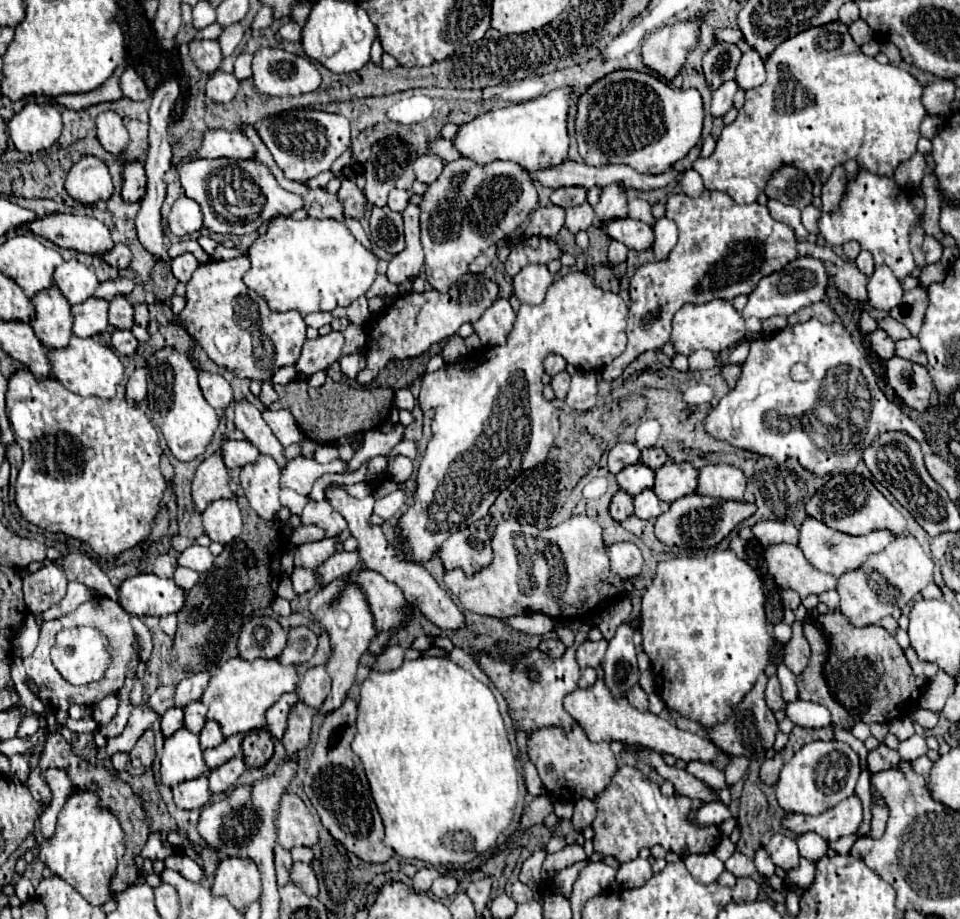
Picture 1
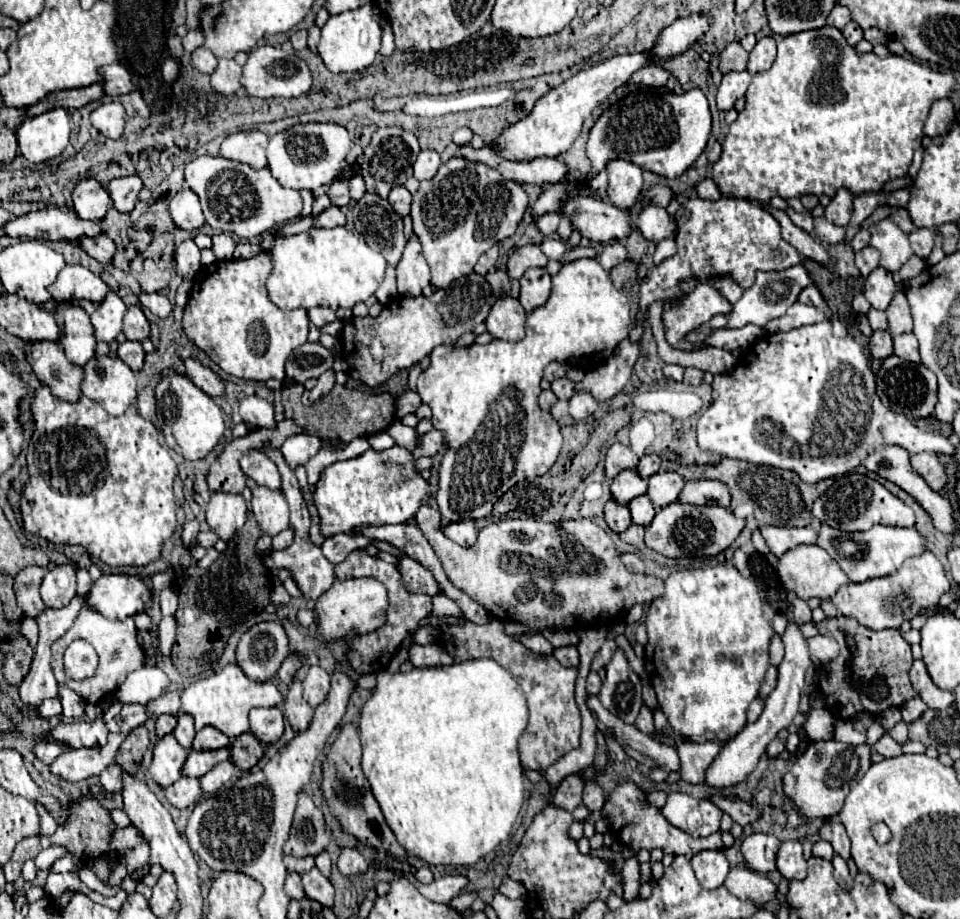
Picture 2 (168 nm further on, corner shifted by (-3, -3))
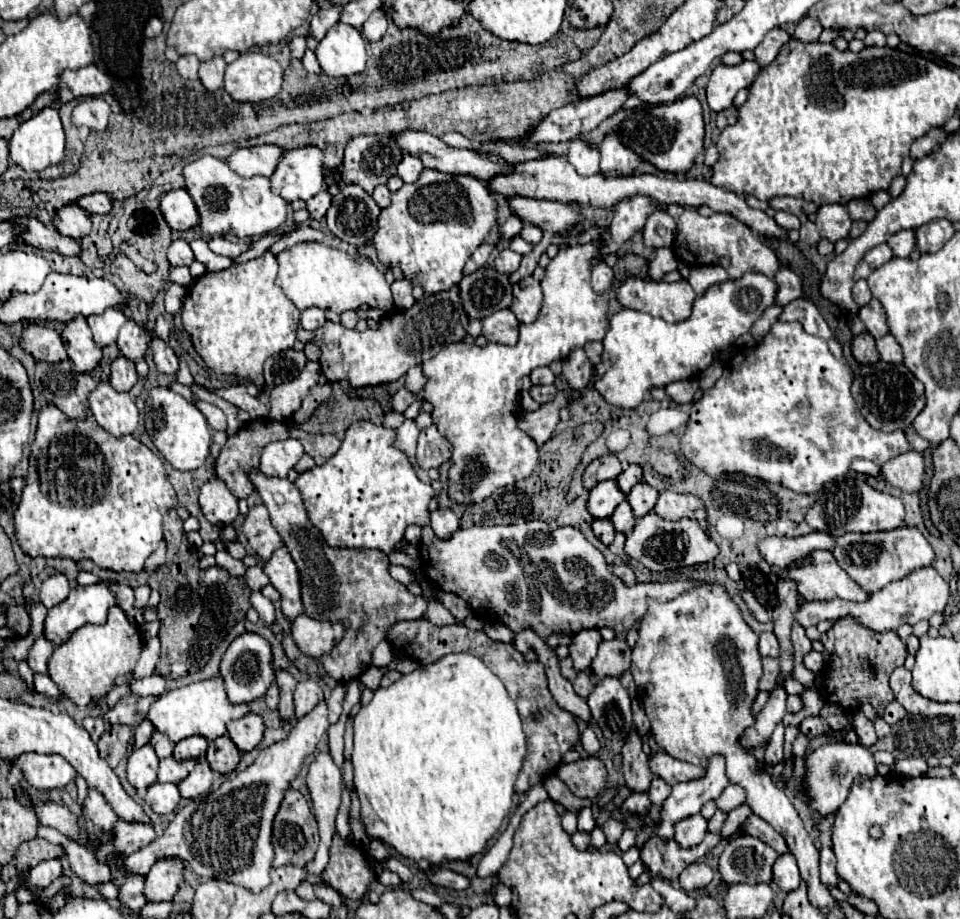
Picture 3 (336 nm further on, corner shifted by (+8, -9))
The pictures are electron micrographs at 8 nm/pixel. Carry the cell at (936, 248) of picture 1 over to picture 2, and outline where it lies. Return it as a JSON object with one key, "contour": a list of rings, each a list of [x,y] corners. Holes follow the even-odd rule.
{"contour":[[[919,228],[917,232],[909,234],[909,240],[911,240],[913,252],[915,252],[919,258],[927,260],[929,254],[931,254],[931,250],[933,250],[933,244],[935,244],[935,240],[933,240],[933,230],[929,230],[929,228]]]}

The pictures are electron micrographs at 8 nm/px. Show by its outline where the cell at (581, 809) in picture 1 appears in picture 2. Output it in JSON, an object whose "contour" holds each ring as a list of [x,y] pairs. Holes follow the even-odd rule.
{"contour":[[[585,780],[585,790],[583,790],[583,806],[595,814],[603,808],[605,802],[605,792],[595,780]]]}

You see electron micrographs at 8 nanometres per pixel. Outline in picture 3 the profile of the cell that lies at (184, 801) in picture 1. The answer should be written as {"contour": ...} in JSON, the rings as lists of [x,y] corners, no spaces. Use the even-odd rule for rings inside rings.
{"contour":[[[154,782],[144,796],[144,802],[156,812],[156,814],[170,814],[178,808],[178,802],[182,800],[176,784],[162,784]]]}

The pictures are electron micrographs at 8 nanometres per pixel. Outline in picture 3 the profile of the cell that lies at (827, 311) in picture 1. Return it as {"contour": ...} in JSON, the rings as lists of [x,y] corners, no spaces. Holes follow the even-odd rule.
{"contour":[[[780,266],[778,272],[774,274],[774,282],[778,286],[778,292],[776,292],[776,304],[778,306],[786,306],[788,302],[802,296],[802,282],[790,268]]]}

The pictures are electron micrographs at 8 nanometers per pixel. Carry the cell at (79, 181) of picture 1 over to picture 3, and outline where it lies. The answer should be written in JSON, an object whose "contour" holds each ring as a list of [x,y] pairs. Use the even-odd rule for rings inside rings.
{"contour":[[[68,204],[60,208],[54,216],[54,226],[62,236],[68,236],[74,240],[84,238],[86,234],[90,234],[90,228],[92,228],[88,214],[80,210],[80,206],[76,204]]]}

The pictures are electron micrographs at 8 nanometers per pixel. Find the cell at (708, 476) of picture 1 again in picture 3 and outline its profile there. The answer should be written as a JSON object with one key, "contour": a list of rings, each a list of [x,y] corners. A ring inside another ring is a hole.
{"contour":[[[672,490],[660,492],[654,512],[666,520],[680,520],[680,518],[690,518],[698,522],[706,520],[704,504],[700,502],[700,498],[696,498],[694,494],[678,494]]]}

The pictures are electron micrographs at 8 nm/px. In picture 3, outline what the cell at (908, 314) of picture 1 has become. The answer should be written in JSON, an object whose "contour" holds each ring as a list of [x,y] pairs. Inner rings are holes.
{"contour":[[[872,298],[870,304],[862,306],[860,312],[858,312],[860,320],[864,322],[866,330],[874,336],[874,338],[882,338],[884,334],[888,334],[888,322],[886,322],[886,314],[884,314],[884,308],[882,304]]]}

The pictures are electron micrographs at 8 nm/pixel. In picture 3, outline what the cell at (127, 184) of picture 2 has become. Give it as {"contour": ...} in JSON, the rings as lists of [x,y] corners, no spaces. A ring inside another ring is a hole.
{"contour":[[[96,192],[96,194],[78,198],[76,204],[80,208],[84,208],[88,214],[106,214],[112,206],[112,198],[108,198],[108,194],[104,194],[104,192]]]}

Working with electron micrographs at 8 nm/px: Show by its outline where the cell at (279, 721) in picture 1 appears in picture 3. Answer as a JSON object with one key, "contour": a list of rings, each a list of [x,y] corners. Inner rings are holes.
{"contour":[[[246,714],[226,724],[228,736],[240,752],[252,752],[264,734],[264,720],[258,714]]]}

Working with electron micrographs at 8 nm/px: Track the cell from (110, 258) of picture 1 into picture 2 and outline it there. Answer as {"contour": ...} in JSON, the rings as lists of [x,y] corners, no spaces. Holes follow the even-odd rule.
{"contour":[[[103,234],[103,236],[97,236],[97,238],[83,238],[79,240],[79,246],[95,260],[99,260],[101,264],[111,264],[113,258],[115,258],[115,252],[117,252],[117,246],[115,242]]]}

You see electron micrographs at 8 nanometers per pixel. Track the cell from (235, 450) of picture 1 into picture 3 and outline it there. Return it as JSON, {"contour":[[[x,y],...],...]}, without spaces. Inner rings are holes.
{"contour":[[[252,472],[250,480],[254,482],[258,494],[262,496],[272,526],[284,540],[292,560],[300,572],[300,592],[304,614],[316,620],[342,622],[344,636],[342,640],[320,658],[324,670],[340,684],[358,678],[372,658],[372,650],[388,634],[388,626],[400,620],[418,620],[426,614],[428,602],[422,596],[414,596],[408,588],[396,582],[390,572],[390,560],[380,550],[348,550],[328,546],[320,530],[308,520],[304,510],[302,496],[298,488],[286,478],[270,478],[262,472]]]}

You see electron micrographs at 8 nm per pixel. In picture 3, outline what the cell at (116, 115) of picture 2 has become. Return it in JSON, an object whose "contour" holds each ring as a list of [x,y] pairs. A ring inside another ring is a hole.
{"contour":[[[86,98],[76,104],[72,120],[76,126],[88,126],[90,130],[106,130],[110,116],[110,106],[102,98]]]}

